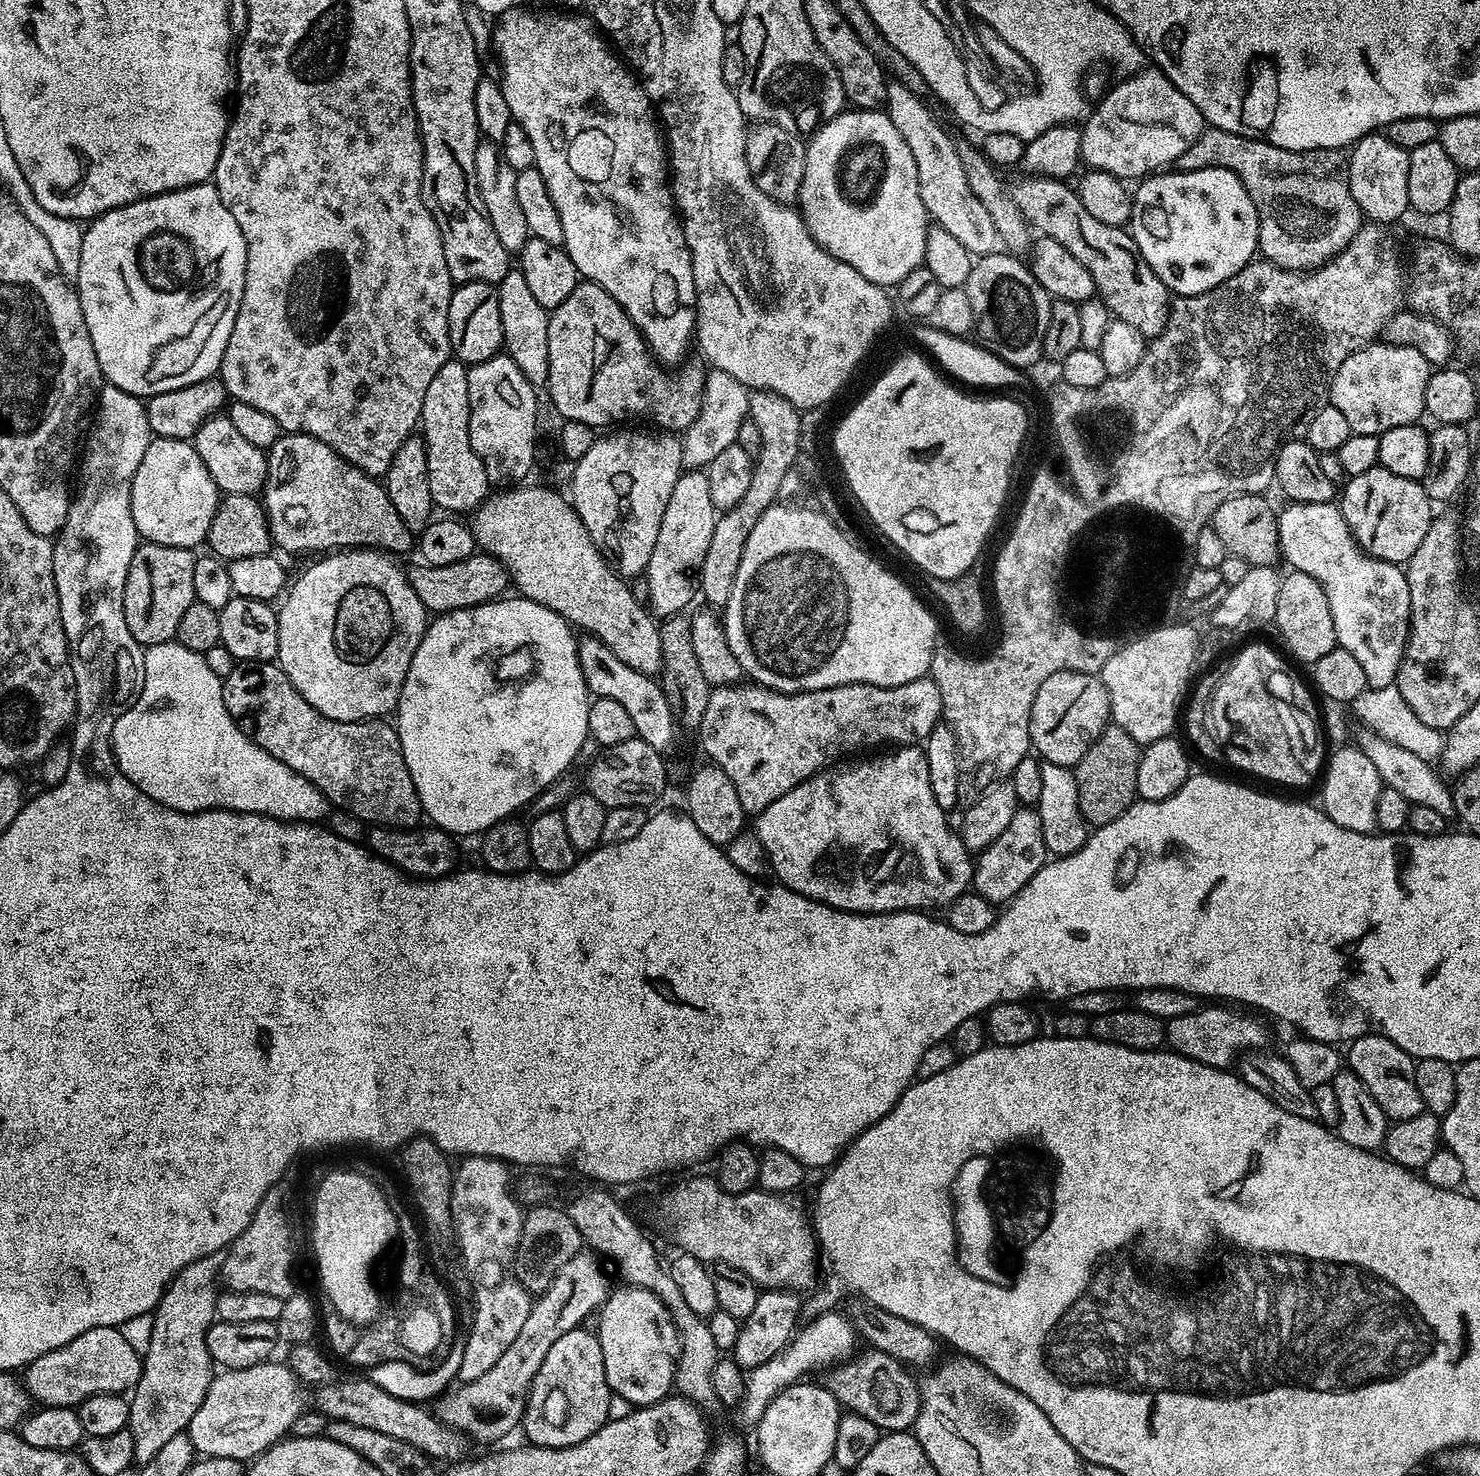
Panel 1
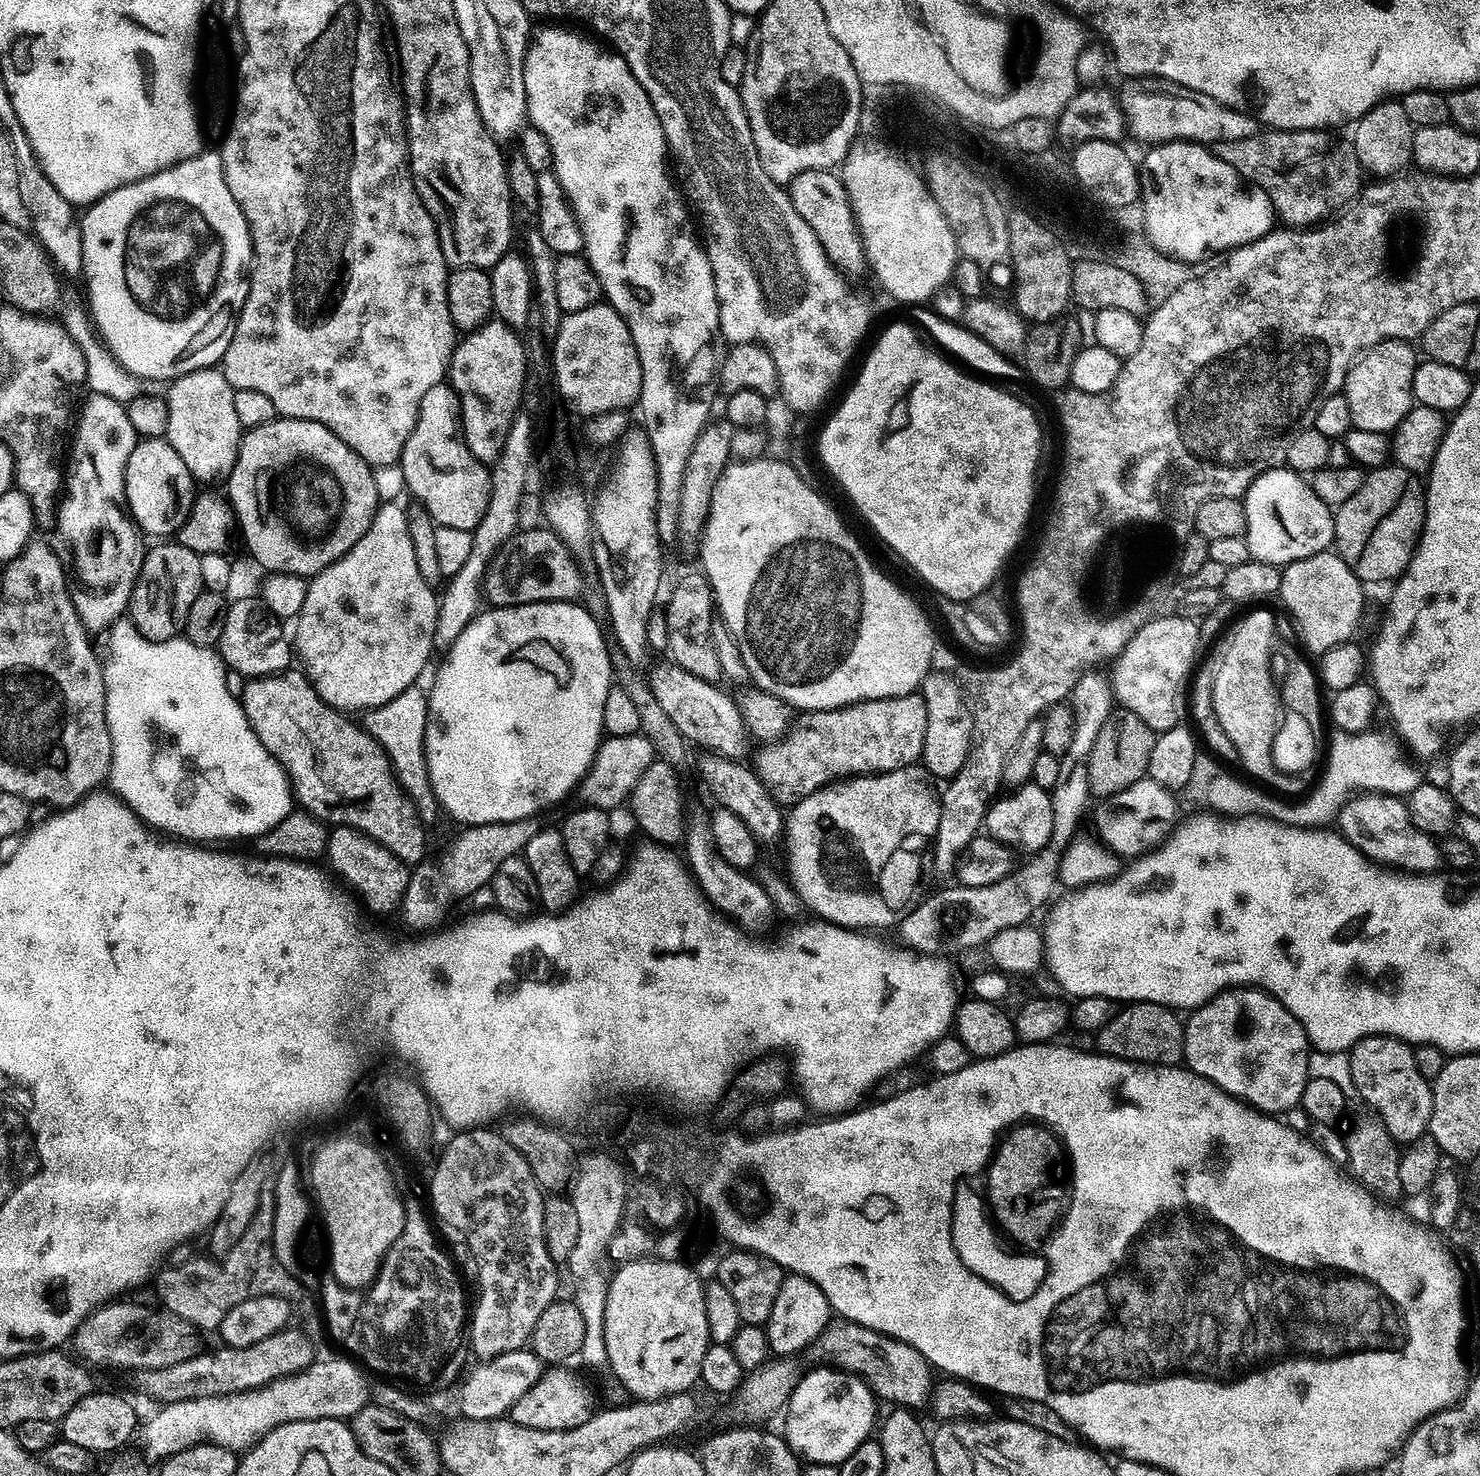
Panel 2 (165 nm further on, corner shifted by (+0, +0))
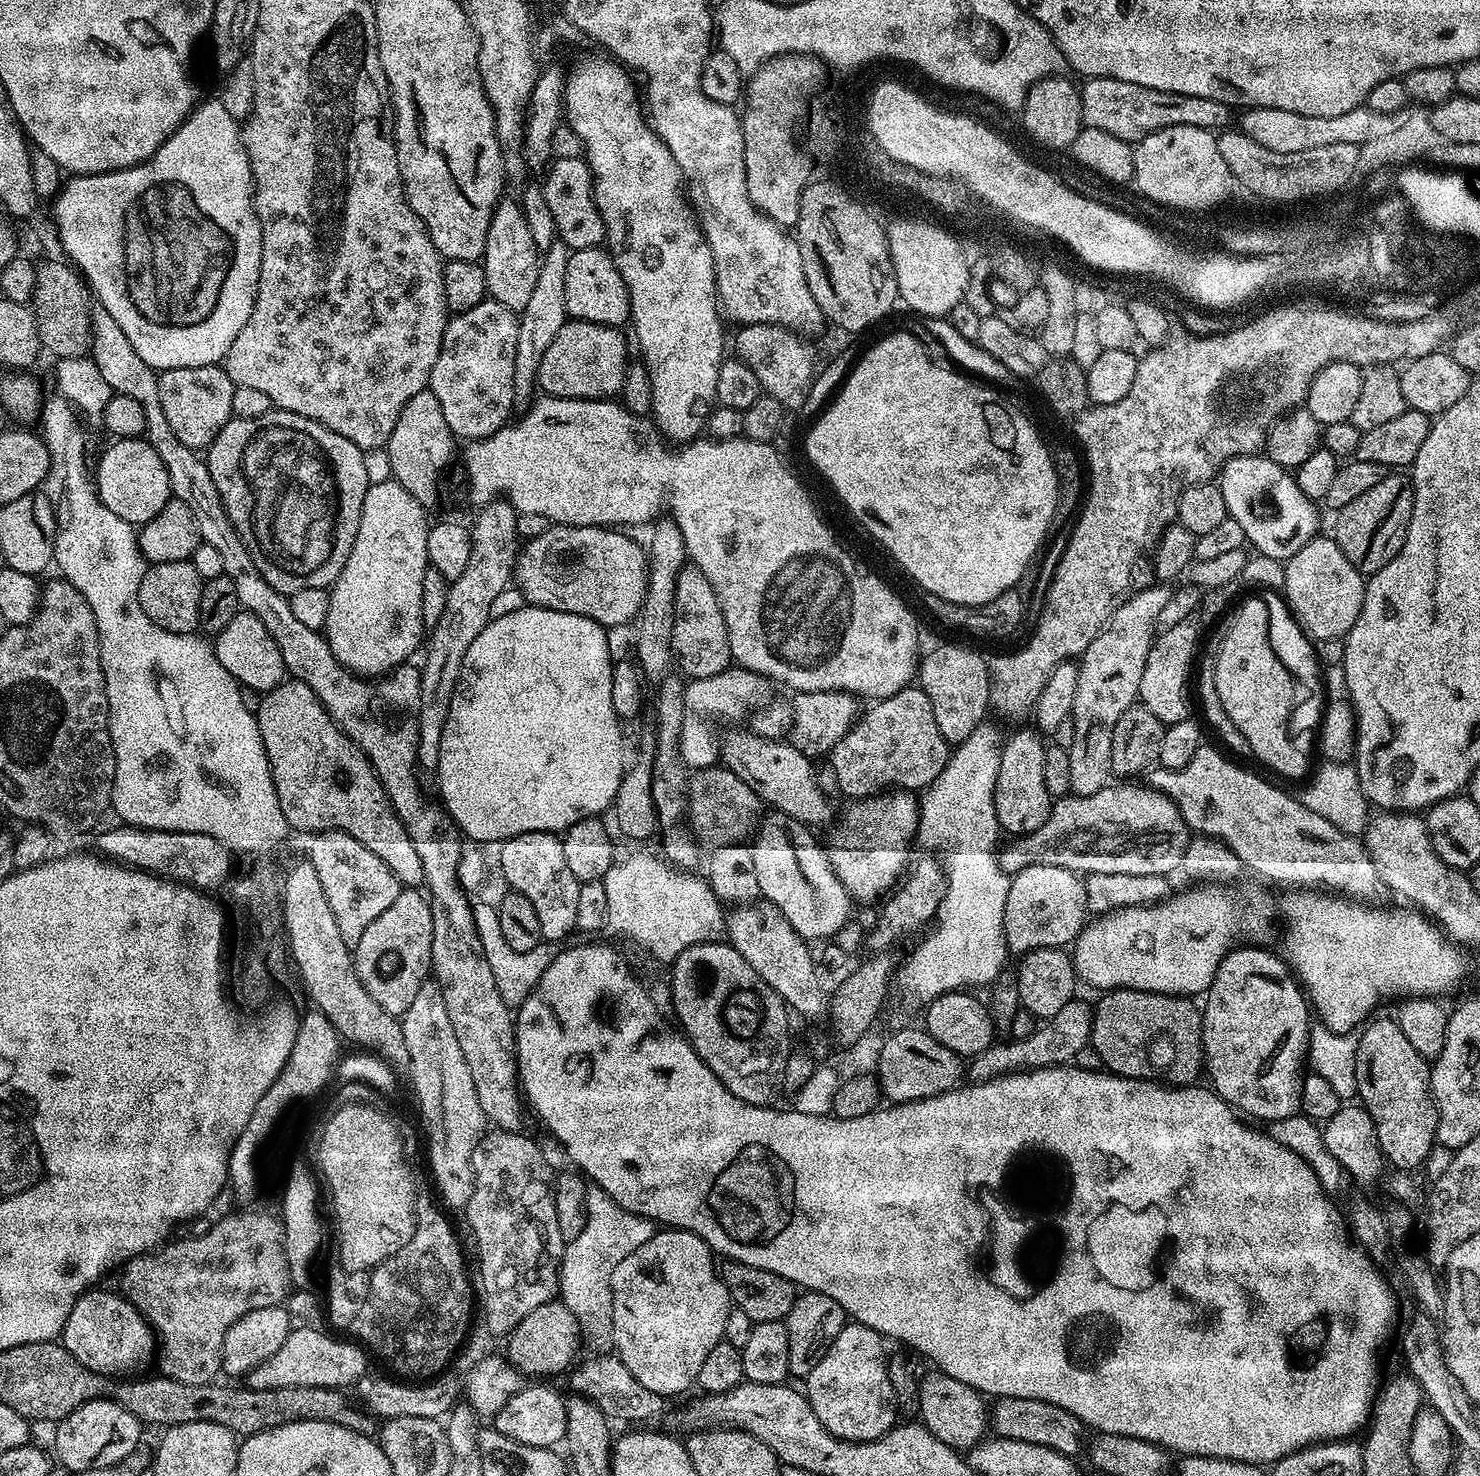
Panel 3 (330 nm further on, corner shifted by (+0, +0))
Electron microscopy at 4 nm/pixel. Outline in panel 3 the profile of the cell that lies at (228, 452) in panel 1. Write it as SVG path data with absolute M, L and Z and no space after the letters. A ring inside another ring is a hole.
M207 364L189 368L166 368L157 375L156 381L162 414L166 414L166 422L170 424L170 430L174 430L178 442L185 444L187 448L207 449L212 439L222 430L222 426L226 426L228 421L233 419L234 385L223 367Z

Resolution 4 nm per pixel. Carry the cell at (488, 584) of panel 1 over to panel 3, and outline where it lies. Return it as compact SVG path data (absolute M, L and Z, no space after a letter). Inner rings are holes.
M557 524L555 526L548 526L545 532L540 532L533 538L529 544L525 543L521 547L518 553L518 559L516 561L516 571L514 573L515 583L520 583L520 592L525 596L529 605L537 608L549 608L550 610L558 610L559 612L565 612L566 614L578 614L579 616L585 616L590 618L594 622L603 624L605 629L613 630L619 624L631 625L633 621L639 617L640 608L644 605L644 599L646 598L646 592L648 590L648 553L644 551L643 545L641 545L631 535L627 536L627 531L617 530L612 526L601 526L595 528L594 526L582 526L581 528L575 528L573 524Z

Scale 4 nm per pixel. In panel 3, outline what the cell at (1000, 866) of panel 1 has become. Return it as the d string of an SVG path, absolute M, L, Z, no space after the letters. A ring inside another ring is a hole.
M1035 727L1020 728L1003 741L996 783L996 817L1009 837L1028 836L1046 822L1054 797L1046 790L1046 744Z

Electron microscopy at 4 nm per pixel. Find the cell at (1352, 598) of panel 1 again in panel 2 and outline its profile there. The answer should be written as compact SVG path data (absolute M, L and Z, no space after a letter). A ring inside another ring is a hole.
M1287 466L1272 468L1257 477L1244 493L1242 503L1246 514L1243 538L1253 561L1283 566L1333 547L1333 509L1314 494L1301 473Z

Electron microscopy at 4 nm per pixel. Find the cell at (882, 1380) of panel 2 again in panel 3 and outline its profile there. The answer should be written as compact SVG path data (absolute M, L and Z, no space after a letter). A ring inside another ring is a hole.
M932 1370L923 1377L920 1385L919 1419L924 1427L936 1435L946 1446L957 1450L971 1450L985 1439L990 1428L990 1408L985 1397L976 1389L950 1378L944 1372Z

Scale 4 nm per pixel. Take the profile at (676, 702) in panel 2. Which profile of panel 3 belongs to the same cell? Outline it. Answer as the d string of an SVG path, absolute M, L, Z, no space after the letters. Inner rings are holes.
M750 730L723 733L720 745L720 760L723 767L736 773L760 795L765 805L773 804L777 813L796 820L799 824L817 826L832 816L832 804L816 781L813 761L799 752L790 742L767 740Z

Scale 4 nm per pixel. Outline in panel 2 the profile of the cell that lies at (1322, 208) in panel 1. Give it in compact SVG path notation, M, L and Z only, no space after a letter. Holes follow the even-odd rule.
M1260 130L1254 136L1218 142L1214 151L1226 166L1234 166L1238 175L1251 187L1266 193L1273 213L1288 223L1285 225L1307 230L1339 213L1362 192L1362 169L1355 148L1347 139L1335 140L1332 136L1335 135L1328 130Z

